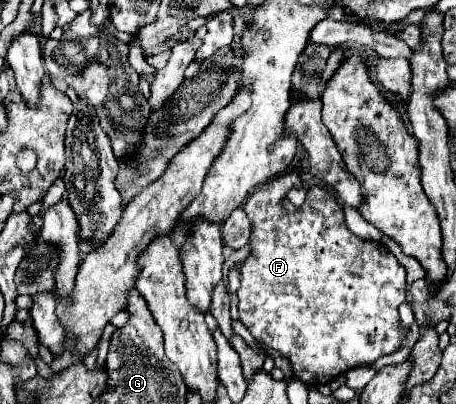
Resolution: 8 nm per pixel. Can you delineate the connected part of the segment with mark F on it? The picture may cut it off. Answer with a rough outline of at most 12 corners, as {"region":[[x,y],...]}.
{"region":[[295,172],[243,206],[239,320],[309,386],[401,346],[405,268]]}

